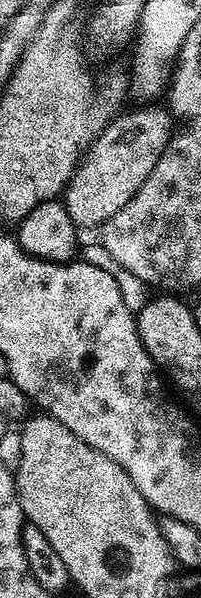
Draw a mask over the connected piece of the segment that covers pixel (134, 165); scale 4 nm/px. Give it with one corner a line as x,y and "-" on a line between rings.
155,104
144,106
147,106
144,110
129,111
130,109
128,109
112,118
111,123
100,132
99,137
91,143
89,149
82,155
79,165
75,167
75,174
67,183
65,205
69,216
75,221
76,227
95,226
95,228
99,228
114,214
121,212
121,208
125,208
125,204
129,204
129,200
133,200
133,196
139,191
141,184
145,184
149,172
153,172
157,160
161,160
165,148
171,143
172,115
166,109
158,110

